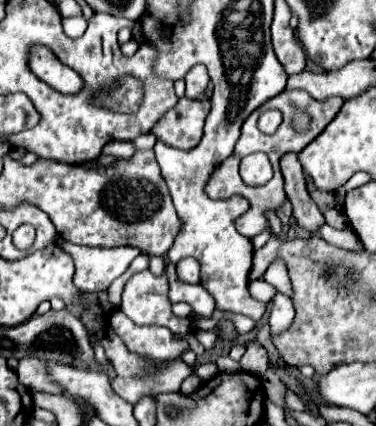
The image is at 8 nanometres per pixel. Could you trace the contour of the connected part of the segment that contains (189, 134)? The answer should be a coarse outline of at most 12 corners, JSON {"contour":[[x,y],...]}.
{"contour":[[182,97],[152,127],[162,143],[192,149],[210,101]]}

